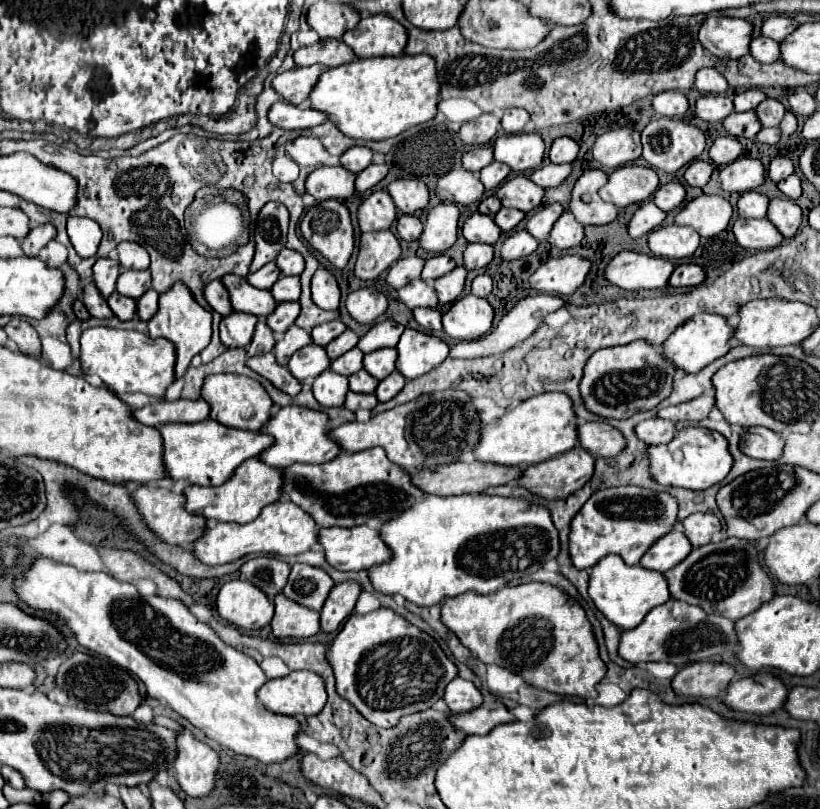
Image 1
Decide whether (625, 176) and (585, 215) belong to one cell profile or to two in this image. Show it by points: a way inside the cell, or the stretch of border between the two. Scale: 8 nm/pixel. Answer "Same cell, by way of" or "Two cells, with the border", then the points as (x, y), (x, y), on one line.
Two cells, with the border (609, 172), (608, 182), (600, 189), (600, 195), (603, 200), (614, 204), (620, 209)

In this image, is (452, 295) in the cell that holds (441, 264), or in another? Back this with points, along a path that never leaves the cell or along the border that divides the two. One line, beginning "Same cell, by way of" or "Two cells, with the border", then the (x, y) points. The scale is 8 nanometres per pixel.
Two cells, with the border (433, 284), (437, 278), (444, 276), (445, 274), (447, 274), (447, 272), (451, 272), (451, 270), (456, 266)

